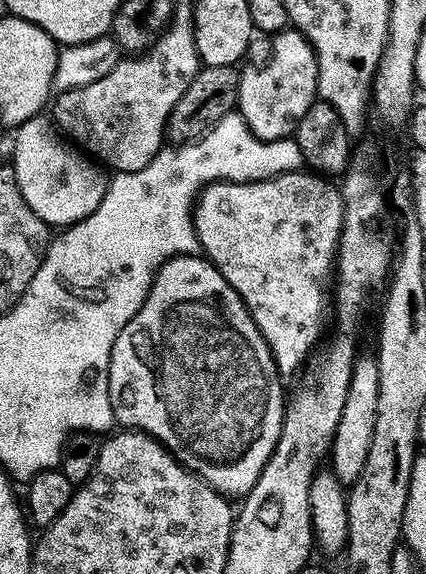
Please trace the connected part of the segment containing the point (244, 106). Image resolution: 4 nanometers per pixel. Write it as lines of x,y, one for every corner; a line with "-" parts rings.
286,27
272,38
270,61
240,74
236,108
253,134
261,141
288,138
305,112
318,100
317,56
302,33

